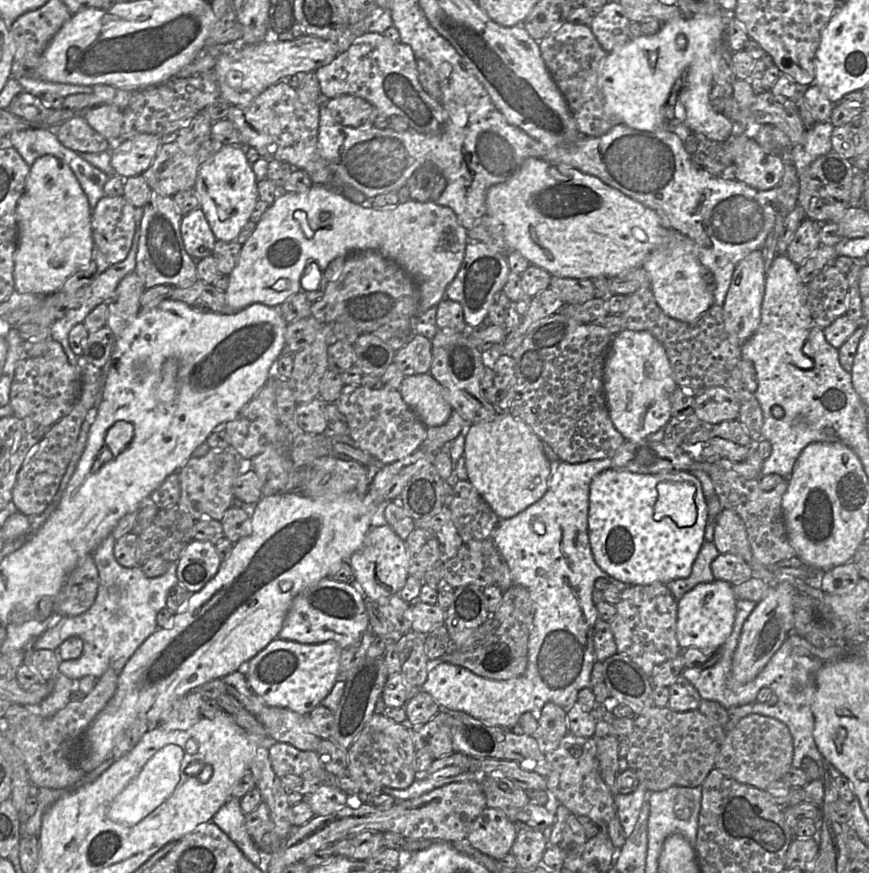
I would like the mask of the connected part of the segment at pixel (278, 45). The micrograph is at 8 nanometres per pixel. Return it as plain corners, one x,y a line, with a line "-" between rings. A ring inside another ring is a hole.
303,35
290,41
263,40
257,44
233,44
220,55
215,67
220,98
232,106
248,107
268,87
299,72
315,72
339,54
337,41

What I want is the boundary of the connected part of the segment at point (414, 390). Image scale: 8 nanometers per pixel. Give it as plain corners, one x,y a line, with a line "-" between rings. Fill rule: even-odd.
429,373
405,376
399,392
404,402
427,428
443,425
449,419
453,410
444,397
442,387

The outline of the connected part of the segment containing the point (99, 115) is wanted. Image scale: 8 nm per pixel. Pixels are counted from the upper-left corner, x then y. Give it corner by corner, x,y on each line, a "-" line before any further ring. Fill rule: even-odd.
101,105
87,110
83,118
97,133
109,142
116,141
123,125
123,112
111,105

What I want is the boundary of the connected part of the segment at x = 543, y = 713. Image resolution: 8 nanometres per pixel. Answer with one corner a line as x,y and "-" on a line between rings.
547,702
537,715
538,733
536,735
543,752
555,750
569,732
567,712
552,702

